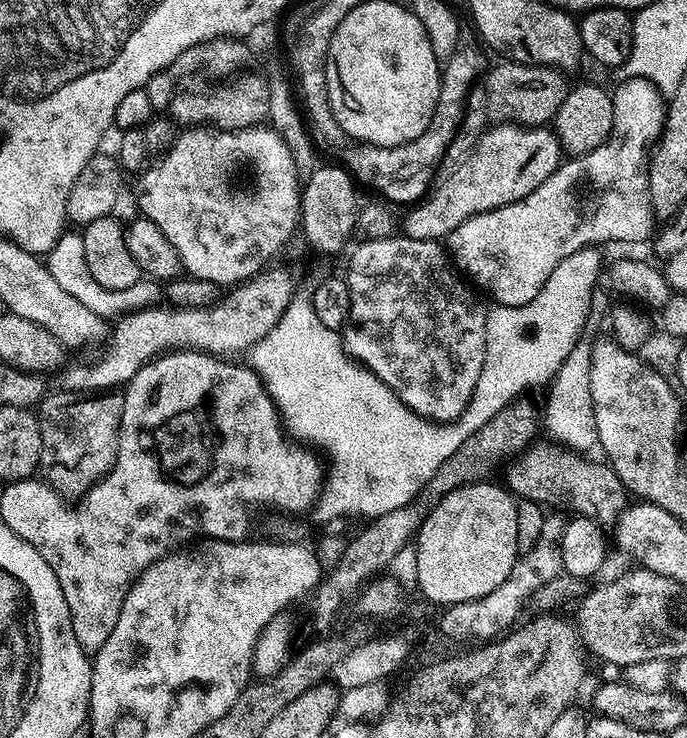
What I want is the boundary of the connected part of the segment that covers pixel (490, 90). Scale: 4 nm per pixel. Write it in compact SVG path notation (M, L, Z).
M523 62L500 63L504 64L493 63L482 80L489 117L496 122L519 126L544 126L555 121L558 106L562 106L568 93L569 81L564 81L555 68Z

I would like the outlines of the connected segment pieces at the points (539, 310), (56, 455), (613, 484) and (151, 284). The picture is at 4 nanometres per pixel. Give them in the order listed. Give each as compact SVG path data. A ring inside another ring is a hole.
M596 246L583 248L574 254L570 254L570 258L558 262L558 266L554 266L554 274L552 277L544 283L542 290L529 304L523 304L517 308L492 306L492 308L489 307L487 309L488 333L486 334L486 346L488 347L488 352L484 355L484 369L479 375L478 382L475 383L475 389L472 391L472 396L467 407L457 420L449 422L429 420L425 418L425 416L421 416L419 413L410 409L399 396L397 396L396 392L386 387L369 368L365 368L363 364L357 362L349 355L348 349L344 347L341 333L337 331L337 329L327 328L326 326L322 326L322 322L318 322L318 314L314 314L314 306L312 305L311 299L292 299L288 304L288 309L278 318L278 322L274 328L262 337L261 340L257 340L255 344L251 345L250 353L252 352L252 361L250 361L250 367L252 371L260 377L261 383L264 384L264 389L268 392L268 397L272 399L287 435L289 437L297 436L300 440L309 440L310 443L317 444L318 447L324 448L325 454L328 455L329 462L332 463L332 469L330 469L329 472L327 469L326 479L323 481L318 499L314 505L314 512L316 511L324 520L332 520L335 516L360 516L362 520L369 520L376 519L384 513L389 513L390 510L397 509L398 506L408 504L420 489L424 487L425 482L433 476L438 466L440 466L450 454L456 451L458 446L465 441L465 438L480 429L494 414L500 413L507 404L511 404L514 398L521 395L522 390L524 390L524 352L528 352L528 344L524 344L524 328L536 328L536 320L582 320L586 322L588 307L591 302L591 290L597 287L599 280L596 279L598 279L599 276L601 279L602 276L600 252L601 249Z
M59 390L45 395L38 405L42 434L39 475L65 501L79 501L112 469L120 445L120 421L124 414L124 393L81 394Z
M549 444L535 445L513 461L506 481L509 491L519 499L532 500L539 504L560 502L567 498L579 515L596 520L605 528L613 527L628 507L628 491L611 468L601 462L590 462L573 451ZM538 446L538 447L537 447Z
M76 230L65 231L64 235L58 238L55 246L46 254L50 274L54 274L58 286L62 286L62 290L67 290L73 298L78 298L78 302L82 302L84 306L94 310L94 314L105 318L119 318L161 303L161 285L151 278L141 278L138 282L134 282L134 286L126 286L126 290L106 290L106 286L100 286L90 274L90 266L86 266L83 235L79 231L72 231Z

